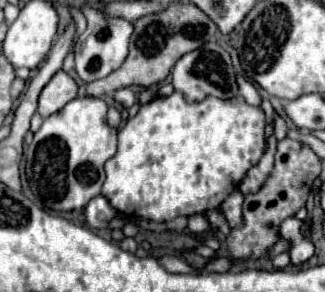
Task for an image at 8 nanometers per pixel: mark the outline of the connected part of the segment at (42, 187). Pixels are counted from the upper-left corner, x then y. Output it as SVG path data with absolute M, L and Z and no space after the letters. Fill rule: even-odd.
M77 97L69 101L59 113L47 117L41 129L35 133L33 143L27 147L25 161L27 161L27 181L35 197L51 211L73 211L83 209L89 199L101 193L101 185L105 181L103 163L111 159L117 151L117 129L111 131L107 123L107 103L97 97Z

